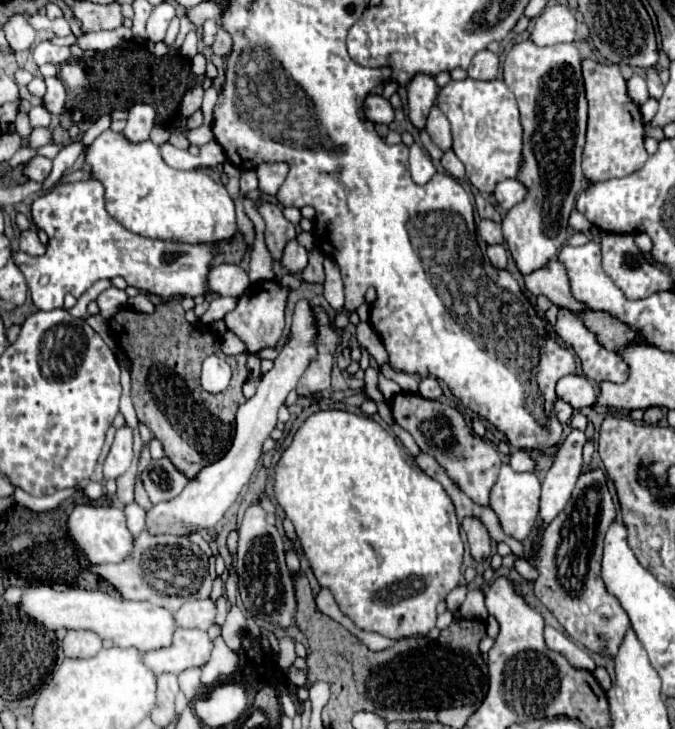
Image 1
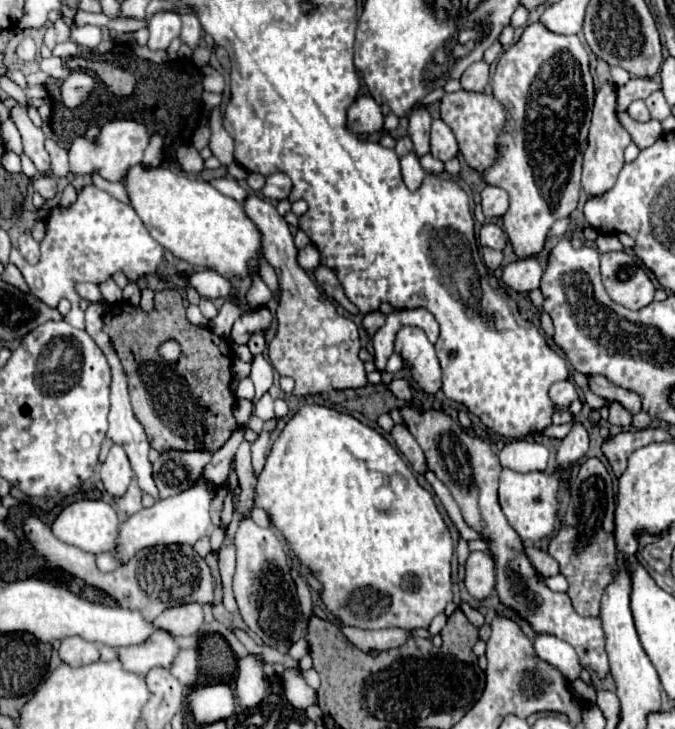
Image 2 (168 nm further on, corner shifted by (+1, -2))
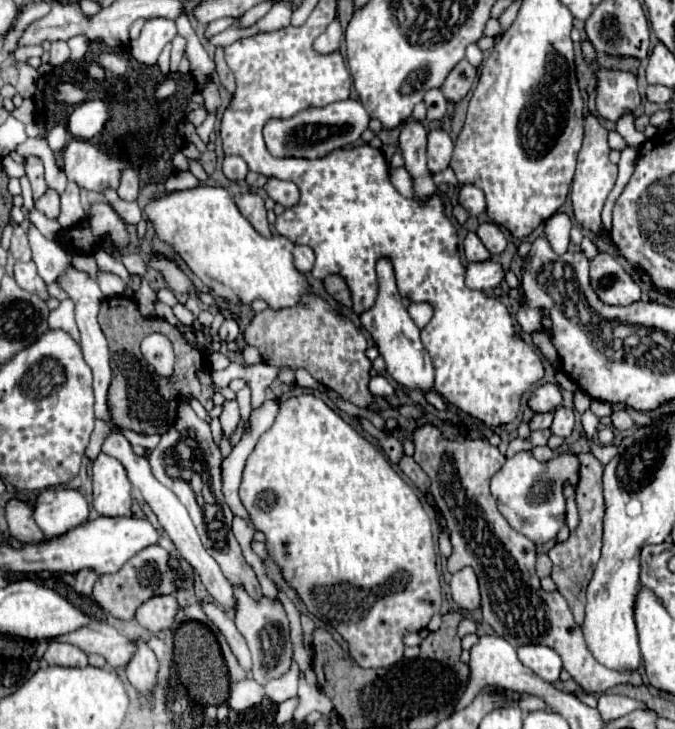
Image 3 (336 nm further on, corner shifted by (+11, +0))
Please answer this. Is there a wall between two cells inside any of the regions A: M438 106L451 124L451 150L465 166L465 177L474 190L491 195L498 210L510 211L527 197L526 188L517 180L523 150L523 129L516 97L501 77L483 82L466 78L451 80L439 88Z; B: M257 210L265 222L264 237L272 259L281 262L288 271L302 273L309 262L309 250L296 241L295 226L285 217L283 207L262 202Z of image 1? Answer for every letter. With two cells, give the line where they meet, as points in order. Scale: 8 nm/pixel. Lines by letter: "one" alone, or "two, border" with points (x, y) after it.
A: two, border (516, 179), (506, 178), (500, 181), (490, 194)
B: two, border (295, 239), (289, 241), (283, 248), (281, 261)

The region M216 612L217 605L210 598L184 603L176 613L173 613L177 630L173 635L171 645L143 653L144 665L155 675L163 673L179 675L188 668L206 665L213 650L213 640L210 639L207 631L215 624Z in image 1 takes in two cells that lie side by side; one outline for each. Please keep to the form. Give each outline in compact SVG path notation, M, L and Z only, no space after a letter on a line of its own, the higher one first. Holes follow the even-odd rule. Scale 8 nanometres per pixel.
M210 598L184 603L173 613L177 627L208 631L215 624L217 605Z
M177 627L171 645L143 653L142 659L155 675L179 675L188 668L206 665L212 650L213 640L207 631Z

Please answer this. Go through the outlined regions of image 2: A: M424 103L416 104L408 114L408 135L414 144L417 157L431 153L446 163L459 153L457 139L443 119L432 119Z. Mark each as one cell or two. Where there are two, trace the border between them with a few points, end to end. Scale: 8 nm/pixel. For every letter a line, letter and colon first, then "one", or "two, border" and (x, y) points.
A: two, border (432, 119), (429, 127), (430, 152)

